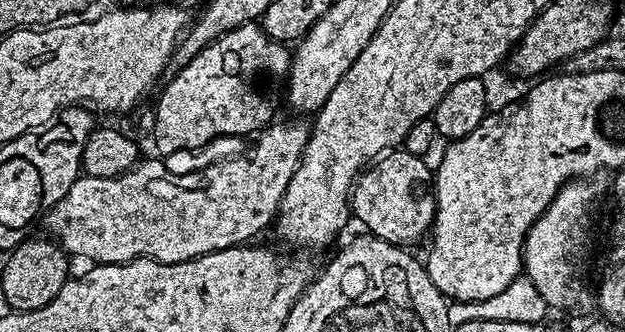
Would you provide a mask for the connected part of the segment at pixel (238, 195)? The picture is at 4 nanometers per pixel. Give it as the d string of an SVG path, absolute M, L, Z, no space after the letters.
M274 123L269 126L257 138L258 142L247 151L243 157L230 157L227 161L218 161L215 165L207 167L203 173L173 173L170 169L165 169L158 161L139 160L133 168L127 170L126 173L120 174L118 177L112 178L94 178L90 176L80 175L76 179L76 183L72 183L72 187L68 187L68 195L64 195L64 199L60 199L60 203L56 203L45 214L44 222L50 228L49 236L53 238L57 244L62 246L71 258L87 257L90 263L100 265L119 265L125 261L137 261L139 257L148 257L152 261L160 263L184 263L191 261L197 257L203 257L209 253L216 251L224 251L231 249L233 245L244 245L255 240L261 229L271 228L272 222L277 218L278 208L284 199L284 193L288 191L288 185L292 183L292 177L296 175L296 167L301 163L304 149L310 138L311 126L306 125L278 125Z

